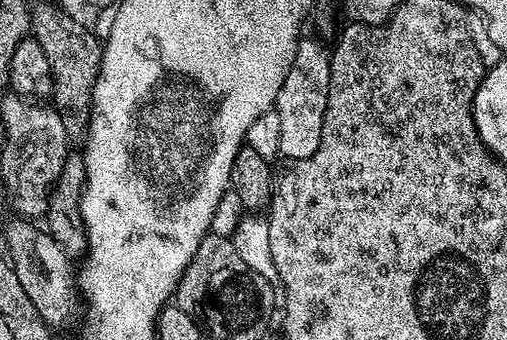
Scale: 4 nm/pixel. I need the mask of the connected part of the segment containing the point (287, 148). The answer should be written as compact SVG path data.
M299 39L296 58L292 58L288 78L284 78L276 101L276 111L280 114L280 153L286 160L303 160L316 154L320 130L324 126L324 110L328 106L330 52L321 39L306 39Z

